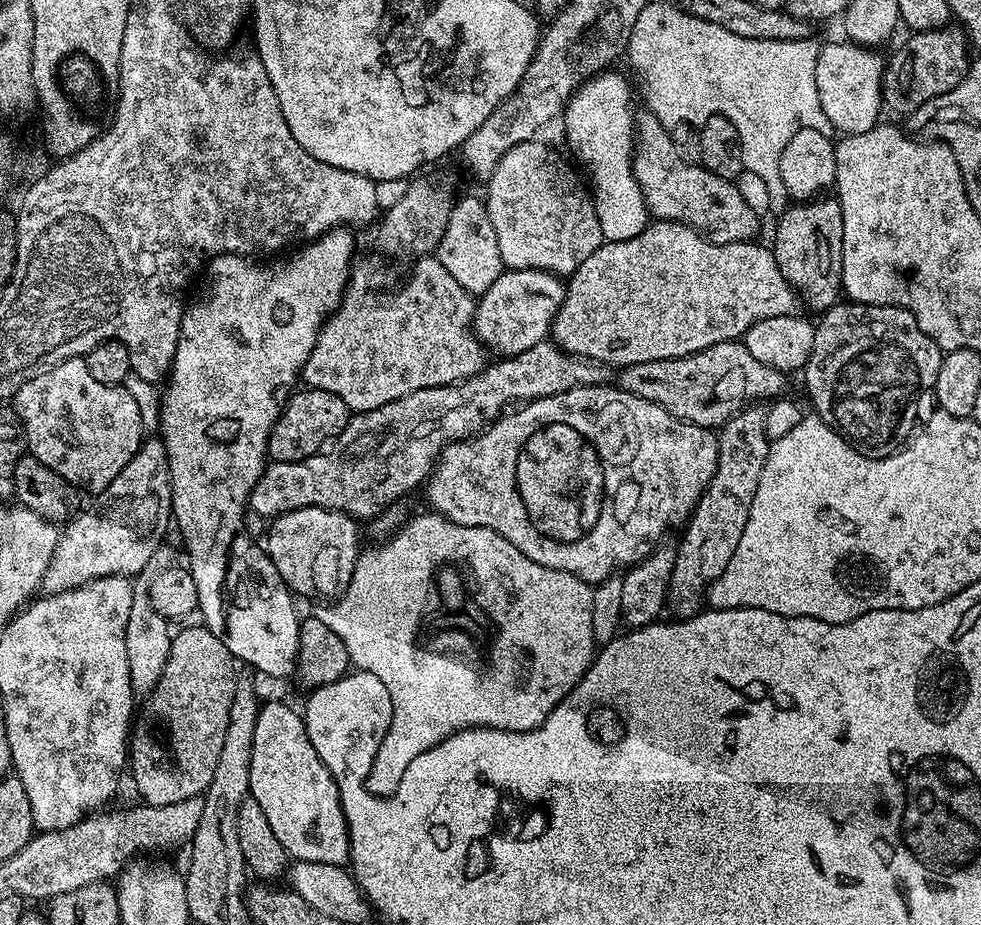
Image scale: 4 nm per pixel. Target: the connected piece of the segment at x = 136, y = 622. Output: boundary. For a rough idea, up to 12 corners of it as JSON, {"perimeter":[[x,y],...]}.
{"perimeter":[[168,546],[132,585],[126,658],[137,697],[154,690],[174,635],[148,585],[173,567]]}

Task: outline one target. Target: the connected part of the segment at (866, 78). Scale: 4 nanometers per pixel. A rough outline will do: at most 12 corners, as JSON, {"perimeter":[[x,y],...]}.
{"perimeter":[[820,44],[818,102],[841,135],[881,123],[885,57]]}

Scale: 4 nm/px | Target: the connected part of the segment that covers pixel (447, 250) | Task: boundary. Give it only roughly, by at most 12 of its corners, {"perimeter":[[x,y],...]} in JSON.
{"perimeter":[[487,203],[453,205],[436,257],[483,295],[505,271]]}

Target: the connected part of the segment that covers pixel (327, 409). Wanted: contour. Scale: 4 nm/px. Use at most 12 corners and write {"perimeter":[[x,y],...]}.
{"perimeter":[[293,391],[270,430],[277,464],[310,458],[348,425],[338,394]]}

